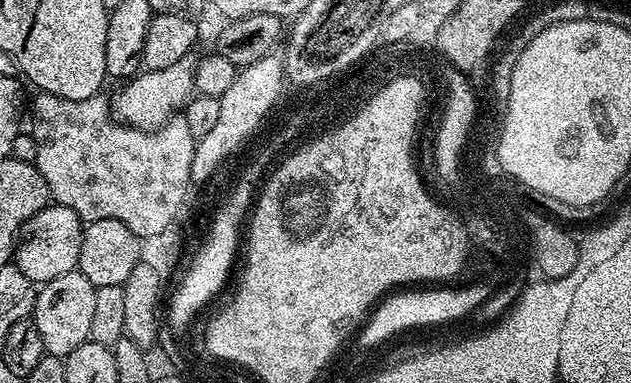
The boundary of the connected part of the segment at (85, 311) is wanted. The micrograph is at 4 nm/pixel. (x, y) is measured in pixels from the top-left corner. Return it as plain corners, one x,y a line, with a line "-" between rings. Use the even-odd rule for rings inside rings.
77,268
73,272
65,272
65,276
57,276
57,280
49,280
38,287
33,319
46,353
64,359
69,352
73,352
73,348
81,348
81,344
89,341
93,328
95,301
96,286
89,284
89,279

